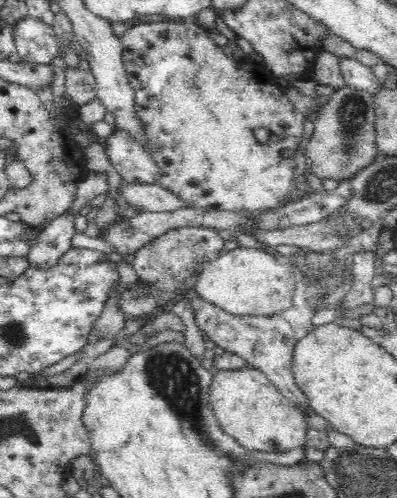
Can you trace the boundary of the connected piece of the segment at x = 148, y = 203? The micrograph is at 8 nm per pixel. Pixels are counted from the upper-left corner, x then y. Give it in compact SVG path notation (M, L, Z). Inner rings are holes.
M121 180L120 194L131 206L149 212L171 212L184 207L184 202L157 184L139 184Z

